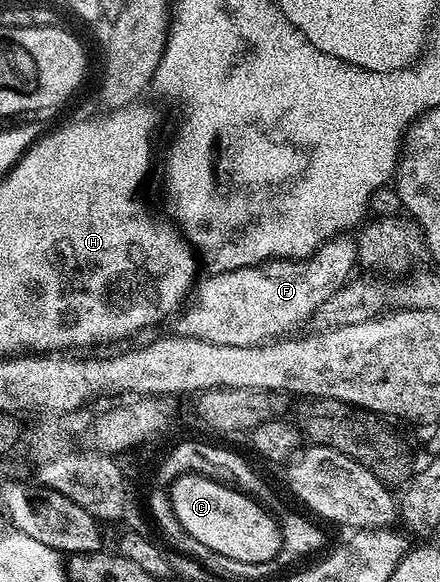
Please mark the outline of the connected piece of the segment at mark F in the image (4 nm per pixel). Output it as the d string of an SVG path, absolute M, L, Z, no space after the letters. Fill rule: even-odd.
M341 234L327 240L307 260L267 260L265 264L212 274L207 277L209 280L201 279L194 292L196 305L193 306L192 313L185 320L175 321L175 331L181 336L209 340L218 346L254 346L287 337L291 328L298 327L303 320L311 321L312 315L322 306L322 302L326 302L348 283L353 275L352 267L357 267L358 264L357 241L353 237L351 240L350 237L351 235Z

